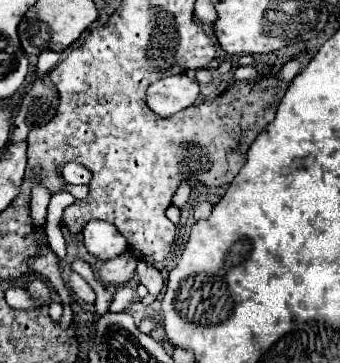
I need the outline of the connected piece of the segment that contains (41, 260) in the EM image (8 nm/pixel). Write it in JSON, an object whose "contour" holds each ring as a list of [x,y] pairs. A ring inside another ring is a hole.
{"contour":[[[40,248],[40,254],[38,254],[30,264],[32,264],[32,270],[38,272],[38,274],[42,274],[42,276],[54,286],[54,290],[60,294],[64,310],[58,323],[61,328],[66,330],[66,328],[71,325],[73,318],[70,306],[72,296],[70,290],[66,288],[62,276],[60,276],[60,266],[58,266],[58,258],[56,258],[56,254],[54,254],[50,248]]]}

